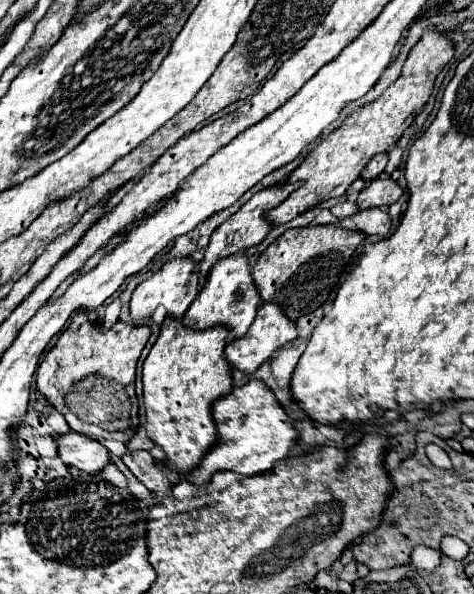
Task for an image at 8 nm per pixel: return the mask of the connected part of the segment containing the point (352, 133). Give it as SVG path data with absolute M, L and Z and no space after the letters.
M427 29L419 39L419 43L411 49L399 79L391 87L387 87L379 99L349 115L345 123L339 129L335 129L327 139L323 139L323 143L319 143L303 159L303 163L287 177L285 183L299 181L301 187L295 189L281 205L277 205L265 215L271 227L295 219L297 215L313 209L321 201L345 195L347 187L359 177L361 169L371 161L371 157L389 151L399 141L403 131L411 125L415 115L427 103L433 91L435 77L451 61L451 57L453 57L453 43L445 39L437 29Z

